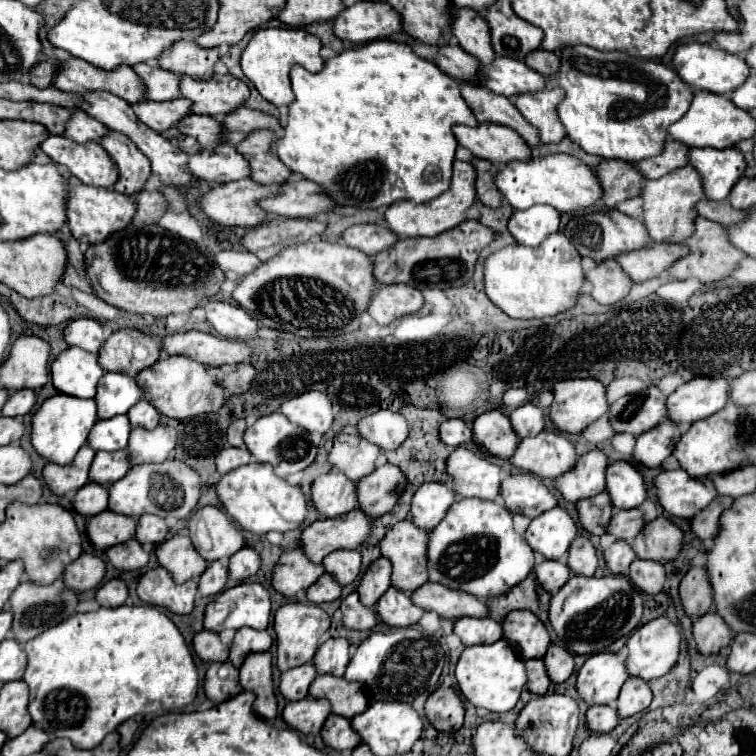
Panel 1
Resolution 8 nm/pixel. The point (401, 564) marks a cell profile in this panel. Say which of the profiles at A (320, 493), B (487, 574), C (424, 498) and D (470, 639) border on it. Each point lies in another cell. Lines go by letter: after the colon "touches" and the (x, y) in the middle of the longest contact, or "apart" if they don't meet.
A: apart
B: touches (427, 556)
C: touches (417, 525)
D: apart

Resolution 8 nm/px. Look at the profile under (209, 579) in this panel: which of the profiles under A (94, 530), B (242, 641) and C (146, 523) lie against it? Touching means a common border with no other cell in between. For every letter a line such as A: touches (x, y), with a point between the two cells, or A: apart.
A: apart
B: apart
C: apart

